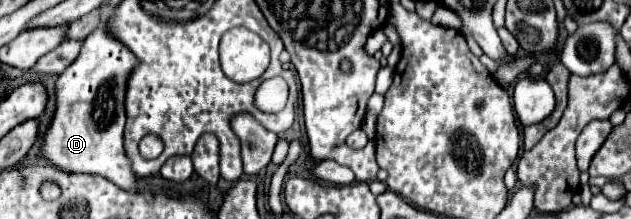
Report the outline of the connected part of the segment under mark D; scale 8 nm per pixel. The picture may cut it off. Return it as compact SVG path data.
M104 27L84 39L76 61L56 81L56 107L42 137L42 161L64 173L92 173L106 177L124 191L138 191L132 161L124 151L124 89L136 63L124 45L104 33Z

